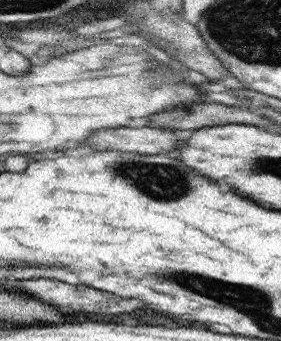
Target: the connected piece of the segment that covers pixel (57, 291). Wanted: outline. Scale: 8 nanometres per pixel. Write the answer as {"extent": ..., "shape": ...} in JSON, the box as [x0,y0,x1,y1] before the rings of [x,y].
{"extent":[16,279,145,313],"shape":[[[20,279],[16,281],[16,289],[36,295],[52,305],[74,307],[76,311],[108,311],[130,313],[145,305],[138,298],[125,298],[115,293],[94,289],[87,285],[70,285],[56,279]]]}

